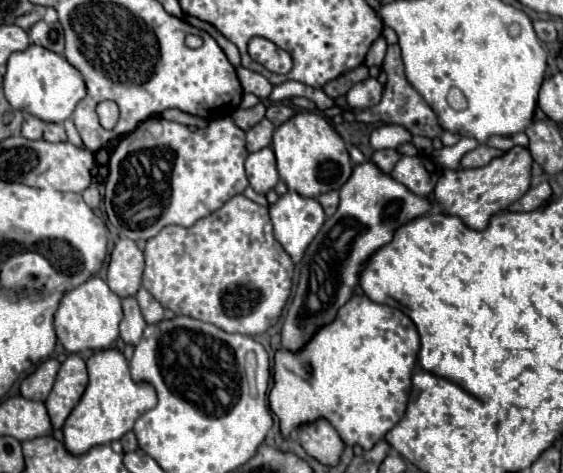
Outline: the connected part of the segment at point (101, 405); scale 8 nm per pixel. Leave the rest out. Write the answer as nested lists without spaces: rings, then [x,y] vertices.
[[[106,349],[94,353],[88,361],[90,383],[80,399],[80,403],[68,415],[62,433],[64,447],[70,455],[82,455],[96,445],[108,445],[118,441],[122,435],[132,431],[136,419],[156,405],[156,393],[148,383],[134,383],[130,379],[130,369],[124,355],[116,349]]]

